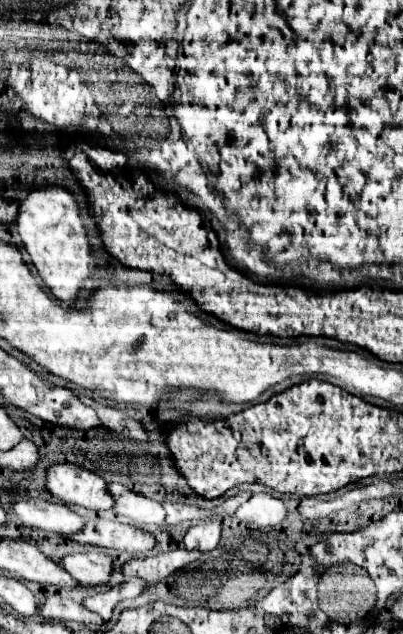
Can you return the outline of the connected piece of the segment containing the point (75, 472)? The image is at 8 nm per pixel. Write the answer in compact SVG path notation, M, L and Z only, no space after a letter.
M64 463L52 465L44 471L46 489L54 501L60 503L76 503L88 509L110 509L112 499L108 499L108 491L104 491L106 483L92 471Z

